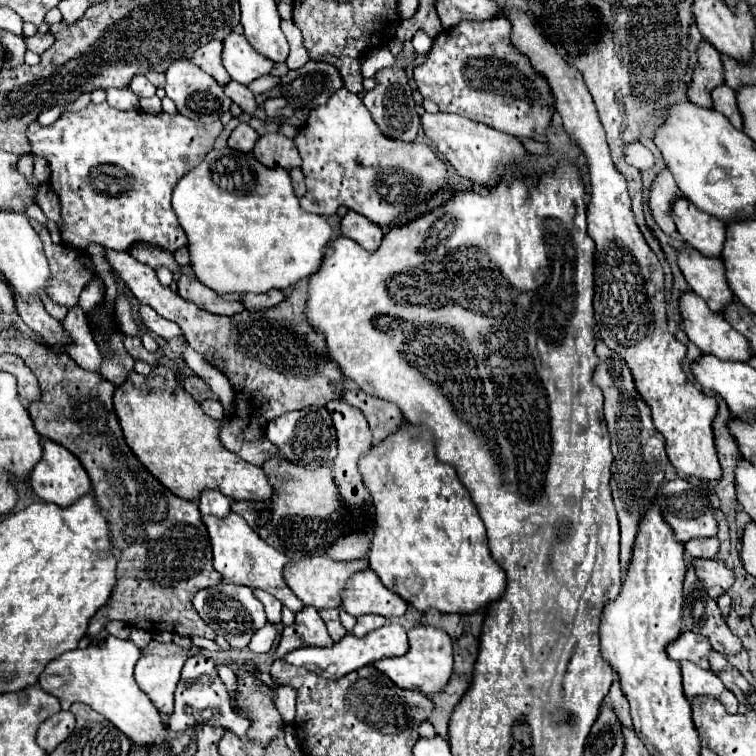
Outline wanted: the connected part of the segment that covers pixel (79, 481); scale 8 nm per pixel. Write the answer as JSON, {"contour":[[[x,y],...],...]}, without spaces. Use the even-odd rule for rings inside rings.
{"contour":[[[43,440],[43,458],[33,468],[29,484],[39,498],[43,498],[45,502],[53,502],[57,506],[71,506],[77,502],[77,498],[91,492],[91,480],[87,476],[85,468],[81,466],[81,462],[77,462],[75,456],[67,448],[63,448],[61,444],[55,444],[51,440]]]}

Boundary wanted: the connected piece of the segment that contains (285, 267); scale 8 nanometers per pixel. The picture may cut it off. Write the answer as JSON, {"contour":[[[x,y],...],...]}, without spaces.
{"contour":[[[229,148],[211,150],[197,168],[177,182],[173,190],[173,210],[187,234],[191,268],[197,280],[217,294],[257,294],[269,292],[271,288],[285,290],[319,270],[323,248],[331,240],[327,220],[301,210],[287,170],[265,168],[251,154],[239,154]]]}

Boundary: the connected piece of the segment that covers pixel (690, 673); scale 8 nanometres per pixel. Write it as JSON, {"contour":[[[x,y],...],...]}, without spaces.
{"contour":[[[683,660],[679,664],[681,664],[681,672],[683,672],[683,688],[685,688],[687,698],[713,696],[713,698],[723,702],[723,706],[729,710],[729,714],[737,714],[739,702],[723,686],[723,682],[719,680],[717,674],[713,674],[711,670],[703,670],[701,666],[697,666],[693,662],[687,662],[687,660]]]}

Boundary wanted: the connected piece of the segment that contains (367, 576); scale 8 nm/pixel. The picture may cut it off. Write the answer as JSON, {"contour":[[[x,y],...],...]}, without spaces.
{"contour":[[[361,570],[349,578],[345,592],[341,592],[341,608],[355,618],[363,614],[399,618],[405,614],[407,602],[385,588],[373,570]]]}

